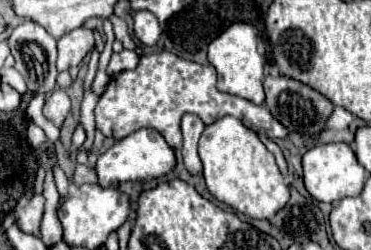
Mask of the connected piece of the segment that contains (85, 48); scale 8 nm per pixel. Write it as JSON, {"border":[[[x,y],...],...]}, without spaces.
{"border":[[[79,27],[79,29],[63,35],[57,41],[57,51],[59,51],[57,69],[67,71],[71,67],[77,67],[93,47],[95,47],[93,33],[87,27]]]}

